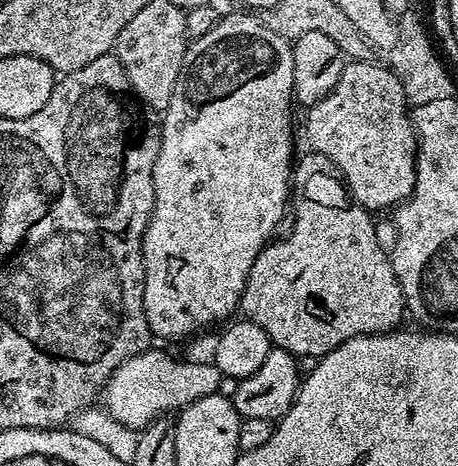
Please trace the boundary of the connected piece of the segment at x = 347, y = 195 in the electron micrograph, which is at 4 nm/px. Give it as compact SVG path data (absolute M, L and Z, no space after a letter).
M315 172L304 178L299 201L293 204L295 225L291 233L284 240L268 243L256 258L239 300L242 315L261 326L274 347L283 348L296 358L322 358L337 350L337 346L349 342L349 338L398 329L399 319L405 316L401 282L391 265L388 249L383 249L379 241L379 232L371 221L372 213L356 204L344 181L335 176Z

